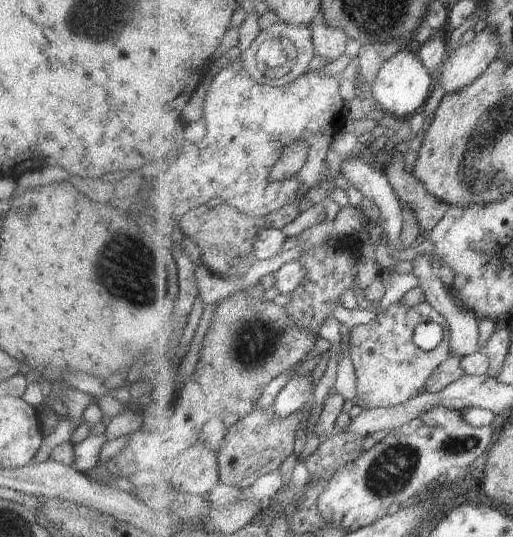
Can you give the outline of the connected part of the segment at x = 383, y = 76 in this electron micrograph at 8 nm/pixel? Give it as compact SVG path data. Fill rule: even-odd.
M405 47L386 61L378 72L377 78L372 83L373 101L380 103L380 107L384 107L393 116L408 119L422 110L430 97L432 83L428 68L419 60L419 56Z

